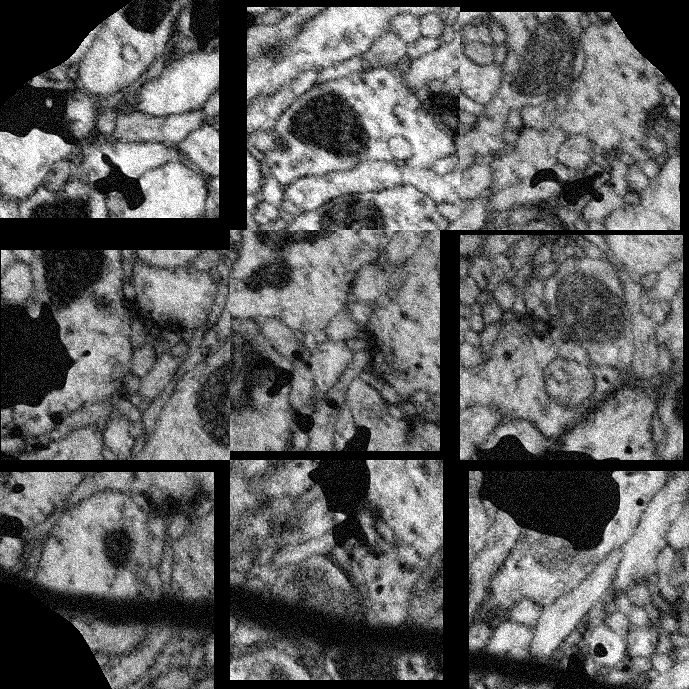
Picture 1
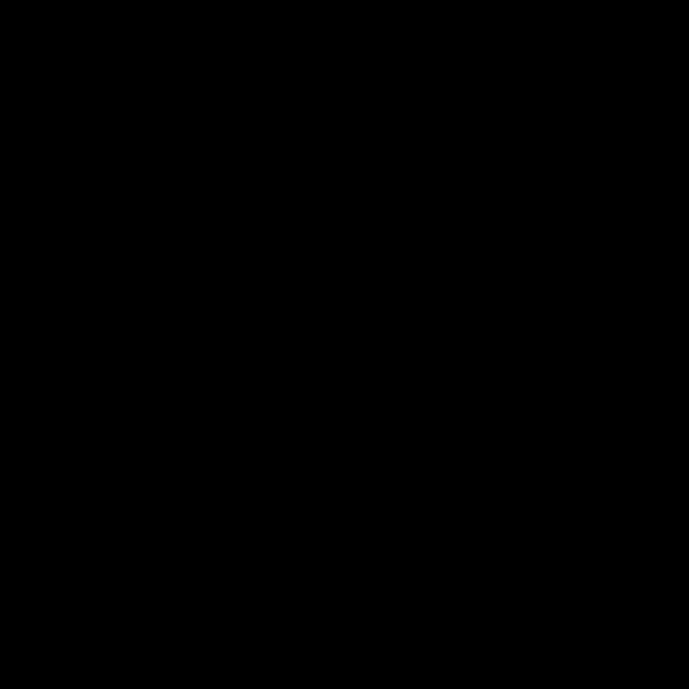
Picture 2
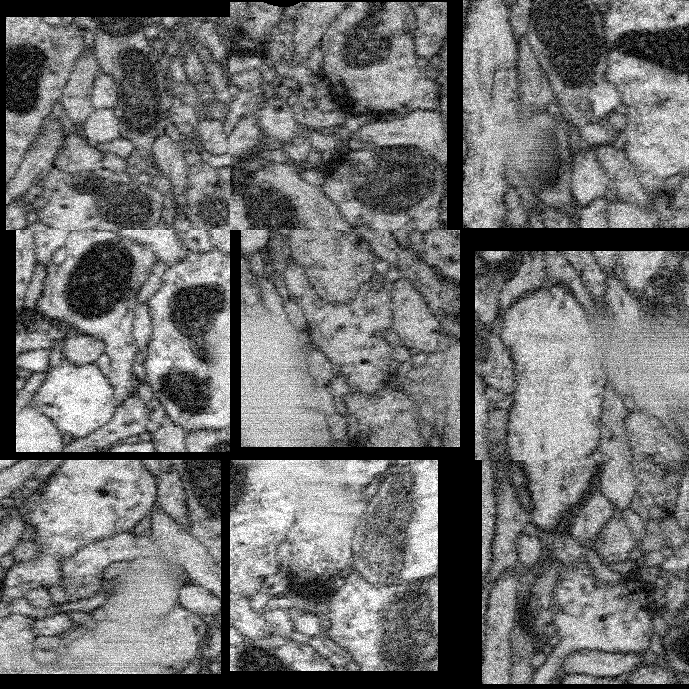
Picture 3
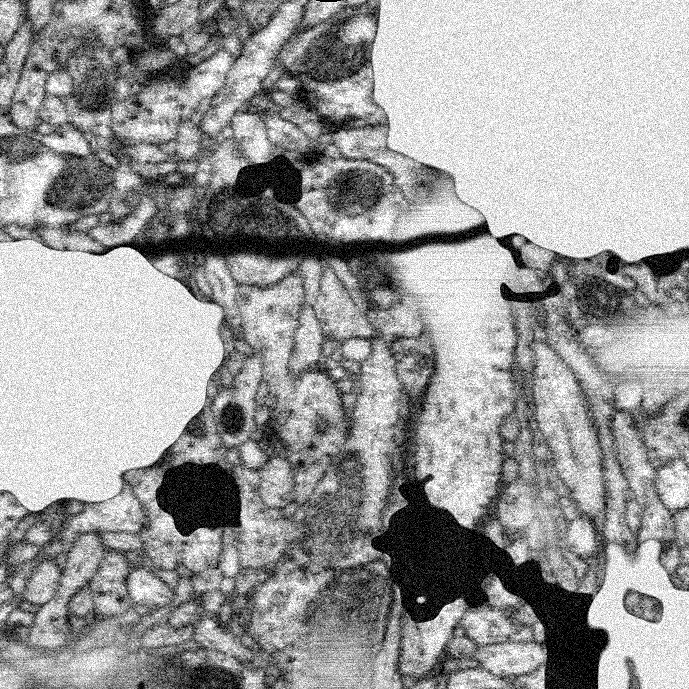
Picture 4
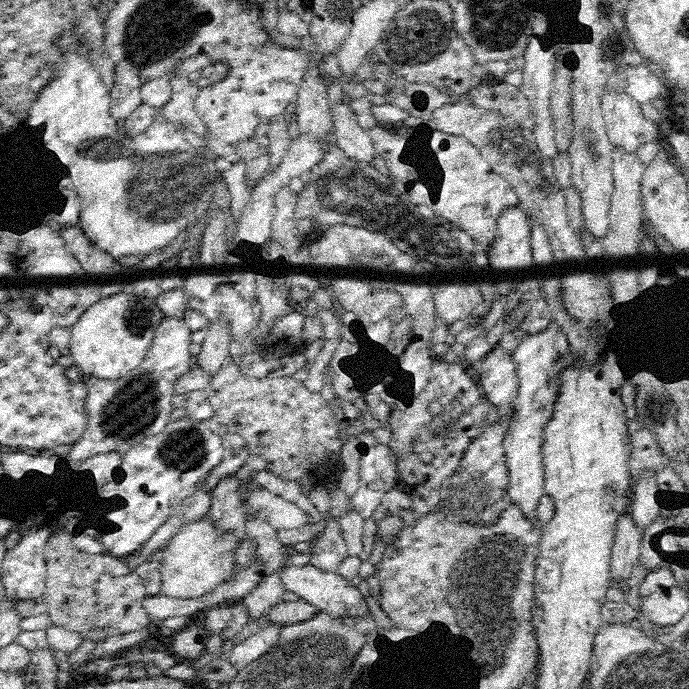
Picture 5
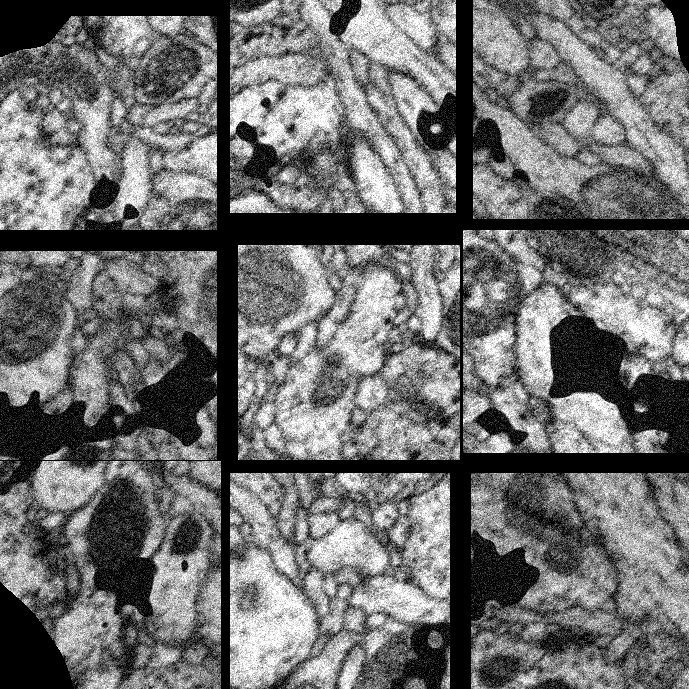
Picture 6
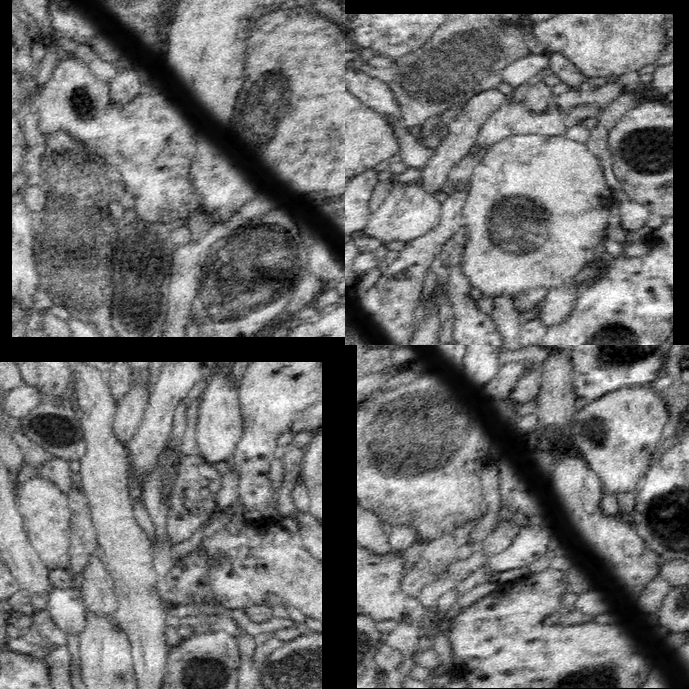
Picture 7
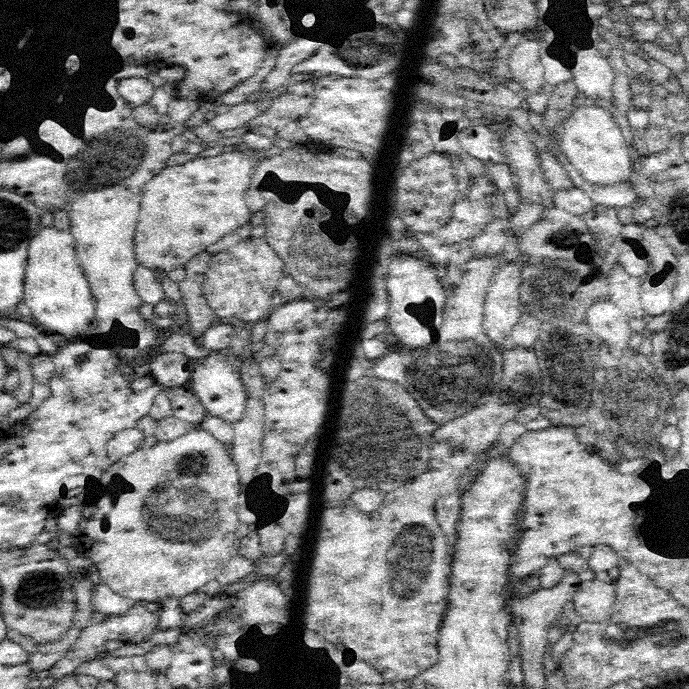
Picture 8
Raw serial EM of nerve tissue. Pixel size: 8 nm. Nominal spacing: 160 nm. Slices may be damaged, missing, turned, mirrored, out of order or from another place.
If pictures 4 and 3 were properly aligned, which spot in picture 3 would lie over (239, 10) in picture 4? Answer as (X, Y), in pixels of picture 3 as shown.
(267, 18)

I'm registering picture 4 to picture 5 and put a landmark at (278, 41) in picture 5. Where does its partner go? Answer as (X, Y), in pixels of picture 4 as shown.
(192, 59)

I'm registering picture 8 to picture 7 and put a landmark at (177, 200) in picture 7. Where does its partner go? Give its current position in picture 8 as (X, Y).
(543, 438)

